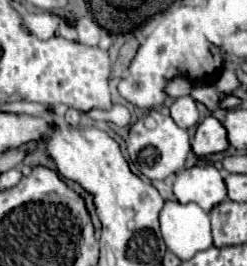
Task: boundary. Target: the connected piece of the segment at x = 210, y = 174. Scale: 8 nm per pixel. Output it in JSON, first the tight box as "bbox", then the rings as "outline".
{"bbox":[173,165,227,211],"outline":[[[195,165],[183,169],[173,185],[173,193],[181,203],[197,203],[203,211],[211,211],[227,199],[223,173],[213,165]]]}

